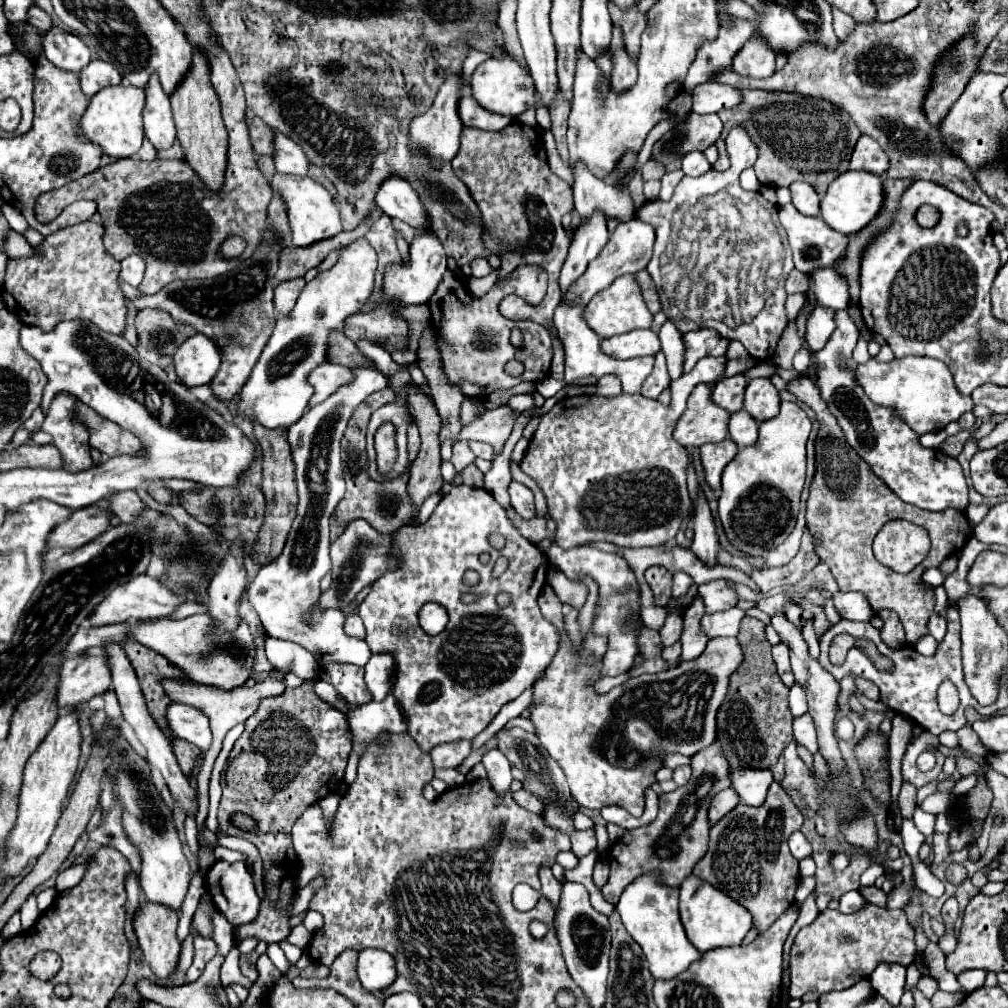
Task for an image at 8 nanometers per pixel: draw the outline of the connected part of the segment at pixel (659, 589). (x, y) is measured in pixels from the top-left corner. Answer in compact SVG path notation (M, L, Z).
M650 566L646 570L646 582L650 584L654 592L654 600L658 606L664 606L670 600L670 586L672 586L672 574L662 566Z

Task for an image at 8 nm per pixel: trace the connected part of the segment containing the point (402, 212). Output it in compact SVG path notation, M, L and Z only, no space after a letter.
M390 174L382 186L378 186L376 204L392 218L398 218L414 228L424 228L428 224L428 212L422 206L416 190L406 182L406 178L400 178L398 174Z

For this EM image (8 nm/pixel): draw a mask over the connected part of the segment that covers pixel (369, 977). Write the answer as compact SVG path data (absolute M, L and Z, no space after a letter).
M366 948L358 952L358 978L368 992L378 992L390 986L396 978L394 958L376 948Z

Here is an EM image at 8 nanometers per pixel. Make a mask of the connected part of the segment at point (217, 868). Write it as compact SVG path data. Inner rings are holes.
M218 860L206 874L206 890L210 892L218 912L232 926L248 924L258 916L260 898L244 862L228 864ZM214 878L220 878L220 894L214 894Z

